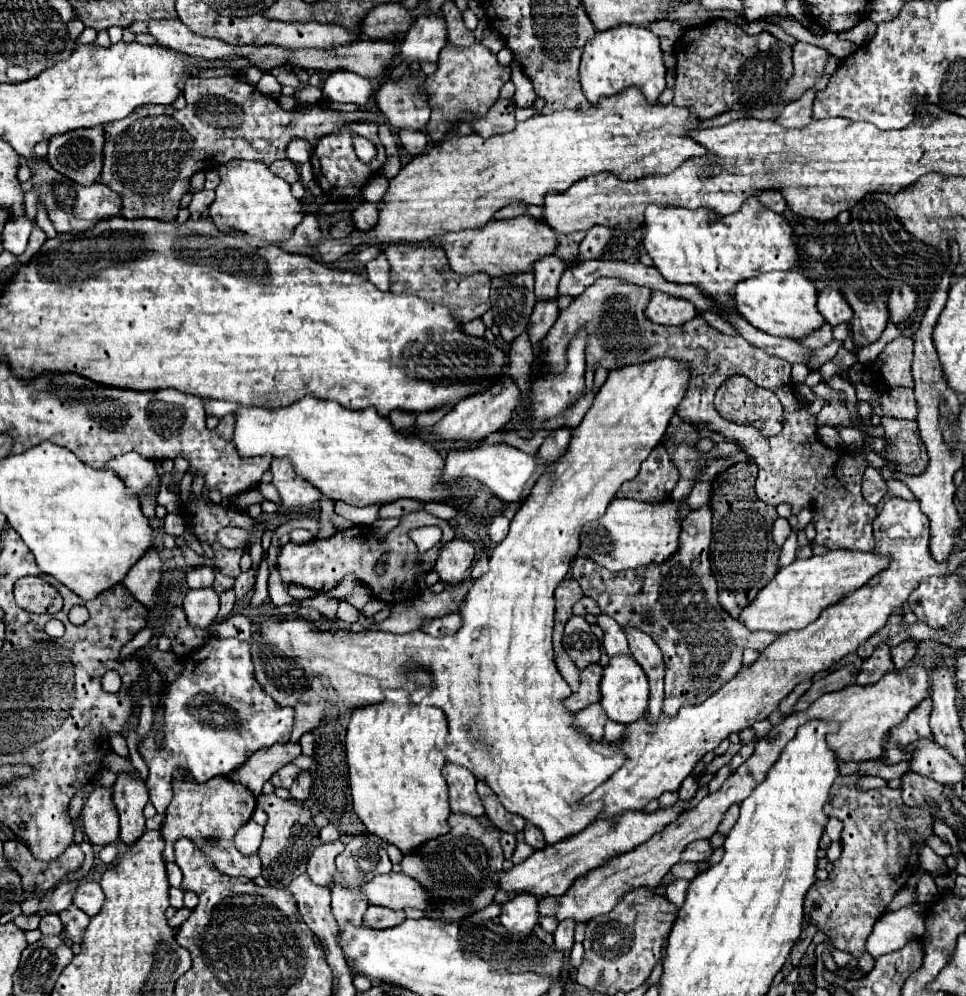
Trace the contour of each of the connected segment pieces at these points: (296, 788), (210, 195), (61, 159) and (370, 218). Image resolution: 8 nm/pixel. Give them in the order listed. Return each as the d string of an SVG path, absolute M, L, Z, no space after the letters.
M305 771L305 773L293 783L293 787L291 787L289 791L291 791L291 799L303 803L303 801L309 797L309 791L311 791L311 777L309 777L309 773Z
M203 189L203 191L199 191L199 193L193 195L193 201L191 201L191 205L189 205L189 211L191 211L191 213L195 213L195 211L203 213L203 211L209 209L209 205L213 203L213 199L215 199L215 191Z
M103 127L73 129L49 139L49 165L79 185L99 181L103 163Z
M361 203L357 209L355 209L355 217L353 217L353 223L359 231L369 231L375 227L377 223L377 217L379 217L379 211L373 203Z

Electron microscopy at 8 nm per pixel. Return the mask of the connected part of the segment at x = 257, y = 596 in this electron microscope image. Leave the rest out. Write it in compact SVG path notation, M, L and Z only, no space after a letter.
M265 559L262 560L258 567L256 583L254 585L254 593L252 596L252 606L261 605L268 598L267 581L269 576L268 564Z

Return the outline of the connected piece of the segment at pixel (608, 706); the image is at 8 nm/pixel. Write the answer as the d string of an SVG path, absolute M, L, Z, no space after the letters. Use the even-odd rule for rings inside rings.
M617 655L611 657L609 665L603 669L603 681L601 681L601 705L607 713L607 717L615 723L629 725L631 721L639 721L643 713L647 713L647 701L649 701L649 683L643 673L643 669L633 661L629 655Z

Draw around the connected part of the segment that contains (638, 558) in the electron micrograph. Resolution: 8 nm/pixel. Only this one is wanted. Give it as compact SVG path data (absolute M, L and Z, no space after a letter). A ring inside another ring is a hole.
M613 499L603 519L591 521L581 531L581 553L609 571L625 571L645 567L649 563L663 563L679 549L679 505L667 499L659 505L639 503L635 499Z

